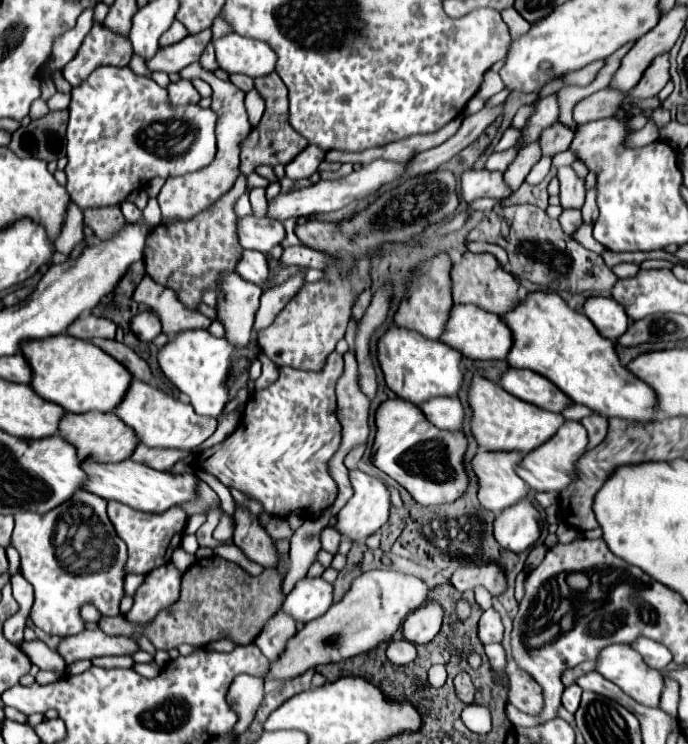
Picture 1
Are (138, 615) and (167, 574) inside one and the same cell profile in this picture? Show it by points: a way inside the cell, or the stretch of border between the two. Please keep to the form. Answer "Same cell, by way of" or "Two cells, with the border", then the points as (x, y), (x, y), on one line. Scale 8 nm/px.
Same cell, by way of (152, 597)

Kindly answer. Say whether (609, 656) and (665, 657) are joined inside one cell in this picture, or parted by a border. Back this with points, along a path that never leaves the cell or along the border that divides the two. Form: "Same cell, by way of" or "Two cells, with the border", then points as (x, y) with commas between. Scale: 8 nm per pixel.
Two cells, with the border (630, 644), (630, 647), (642, 656), (644, 663), (662, 672)

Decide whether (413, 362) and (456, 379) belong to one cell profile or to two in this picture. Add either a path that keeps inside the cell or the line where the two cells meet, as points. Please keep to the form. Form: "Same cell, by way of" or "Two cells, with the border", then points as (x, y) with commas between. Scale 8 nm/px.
Same cell, by way of (433, 375)

